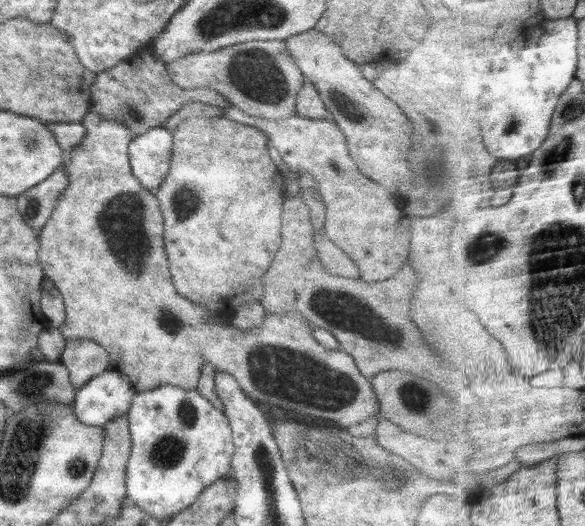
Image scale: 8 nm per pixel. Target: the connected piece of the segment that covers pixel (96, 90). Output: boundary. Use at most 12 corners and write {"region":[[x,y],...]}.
{"region":[[154,50],[97,73],[89,110],[136,136],[191,102],[224,108],[183,89]]}

